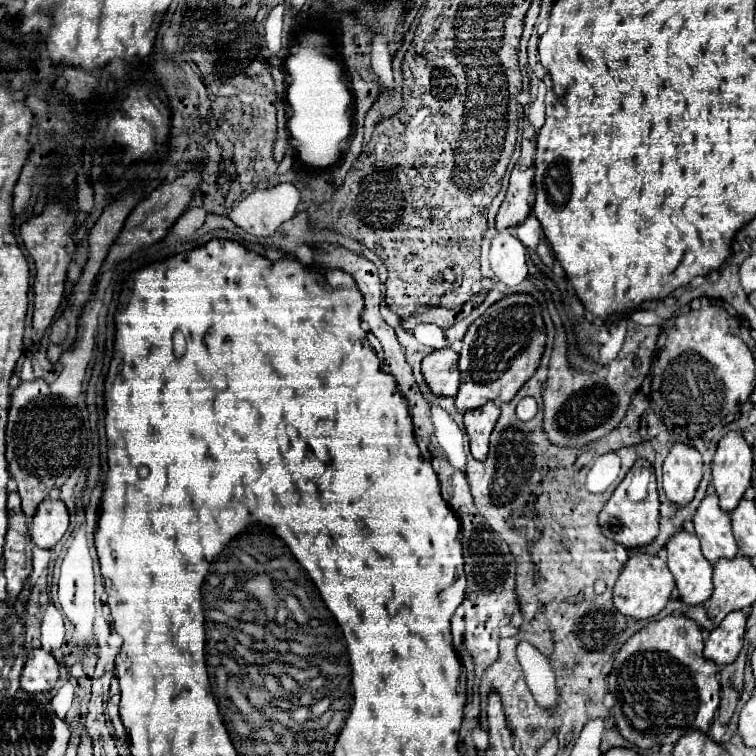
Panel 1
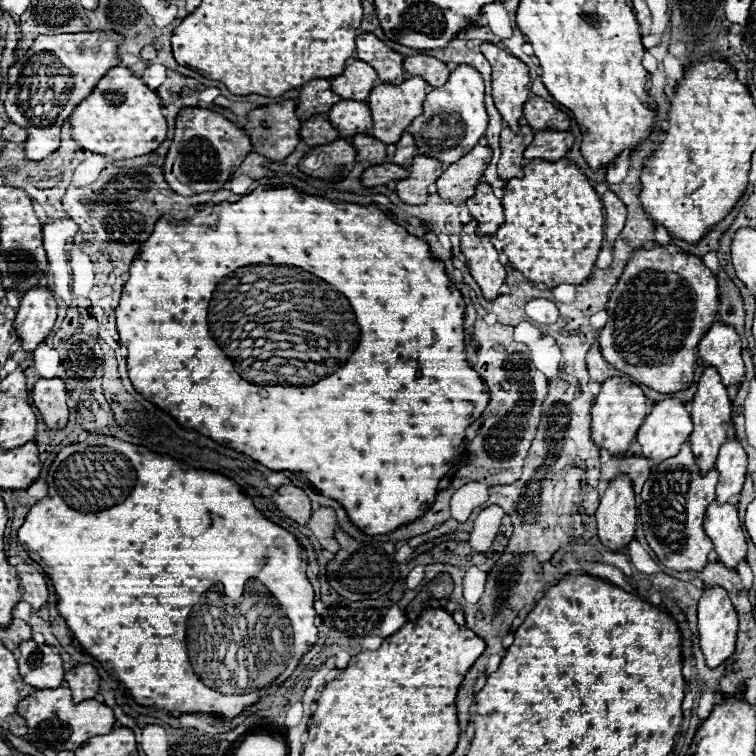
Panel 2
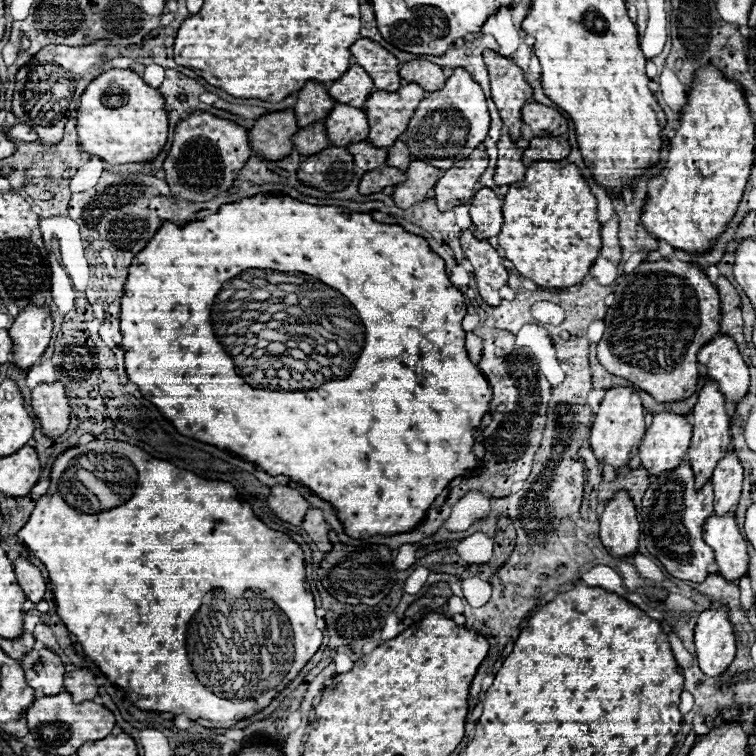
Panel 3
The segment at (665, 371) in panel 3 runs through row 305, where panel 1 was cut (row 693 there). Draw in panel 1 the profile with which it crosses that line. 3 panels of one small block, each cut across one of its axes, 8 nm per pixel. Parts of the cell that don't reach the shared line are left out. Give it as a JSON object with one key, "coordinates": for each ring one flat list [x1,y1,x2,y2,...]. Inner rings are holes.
{"coordinates":[[670,614,662,620,654,620,630,636,624,646,614,656,614,666,608,674,608,688,614,694,612,716,620,734,636,744,638,748,658,748,660,744,674,744,688,730,708,730,708,724,714,718,714,712,720,704,720,684,718,684,718,666,708,662,702,654,702,632,700,626,684,616]]}

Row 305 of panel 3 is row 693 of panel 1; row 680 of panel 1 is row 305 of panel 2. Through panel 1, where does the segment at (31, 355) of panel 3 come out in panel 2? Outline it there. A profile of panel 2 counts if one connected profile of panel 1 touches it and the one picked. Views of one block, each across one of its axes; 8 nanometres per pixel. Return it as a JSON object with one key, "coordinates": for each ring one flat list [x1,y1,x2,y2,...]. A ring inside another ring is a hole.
{"coordinates":[[42,286,28,290,20,302,14,320,14,328,18,340,22,342,22,348,26,352,34,352,48,338,54,322,56,300,52,298,52,292]]}

